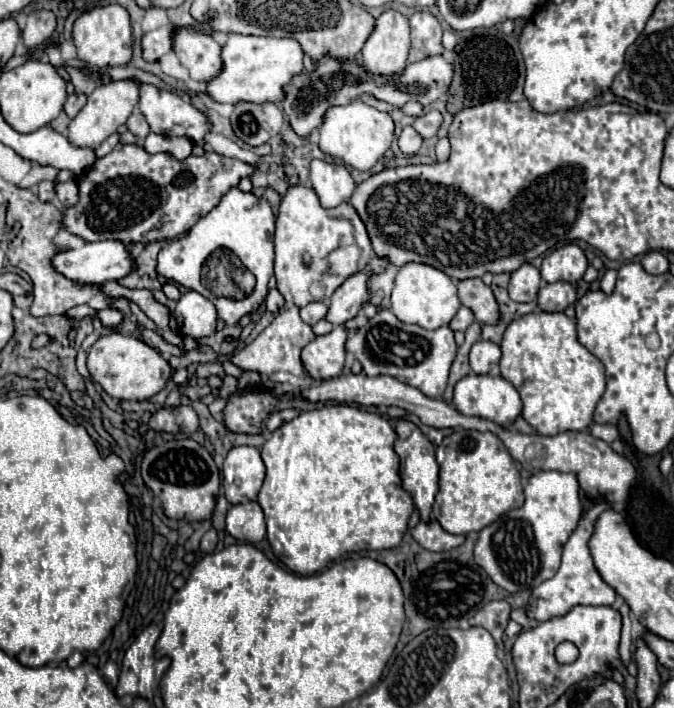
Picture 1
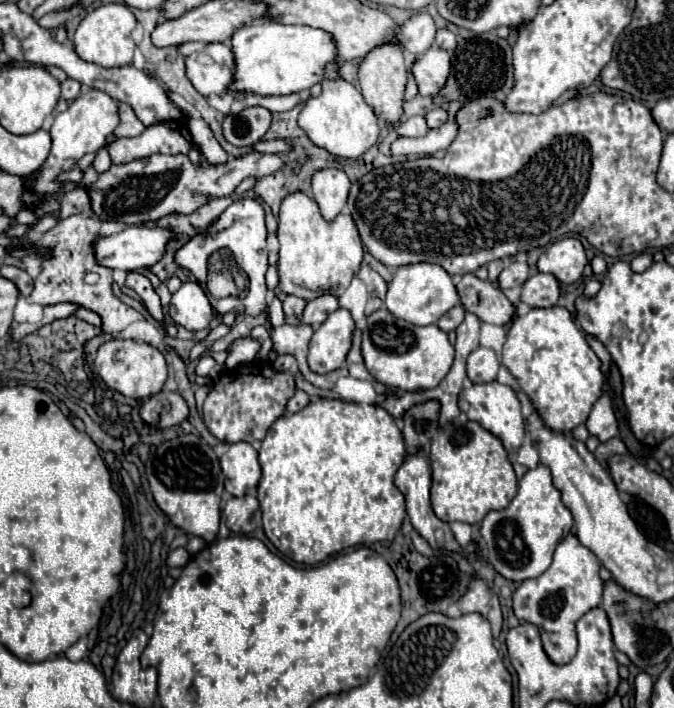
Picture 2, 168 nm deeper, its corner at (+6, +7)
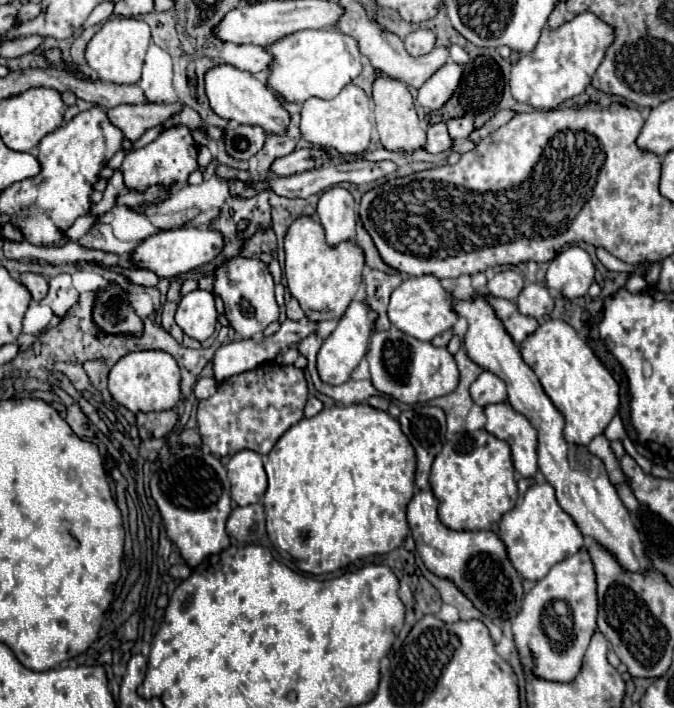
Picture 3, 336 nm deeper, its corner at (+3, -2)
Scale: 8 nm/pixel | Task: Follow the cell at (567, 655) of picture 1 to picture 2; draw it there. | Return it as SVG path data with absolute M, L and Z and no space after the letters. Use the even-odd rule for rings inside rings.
M568 533L558 543L552 565L540 577L524 581L514 593L512 607L516 617L540 629L544 651L558 665L568 663L576 653L576 645L578 645L576 631L574 631L576 619L580 619L580 615L584 615L592 607L598 607L602 601L604 583L598 571L600 571L600 563L594 557L594 553L586 549L576 539L574 533Z

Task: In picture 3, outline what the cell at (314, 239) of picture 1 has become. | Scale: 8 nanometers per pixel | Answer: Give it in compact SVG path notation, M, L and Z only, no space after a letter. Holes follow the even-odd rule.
M309 216L295 220L285 236L285 278L291 296L295 296L311 322L341 318L351 304L365 266L363 250L355 242L343 242L335 248L327 246L325 232L319 222Z

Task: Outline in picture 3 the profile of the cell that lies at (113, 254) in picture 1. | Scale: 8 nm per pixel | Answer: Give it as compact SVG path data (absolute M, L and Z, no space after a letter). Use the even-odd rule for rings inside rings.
M177 228L177 230L161 230L149 236L133 254L131 260L139 264L139 268L149 268L157 276L179 276L189 270L195 270L203 264L209 264L223 252L223 234L211 228Z

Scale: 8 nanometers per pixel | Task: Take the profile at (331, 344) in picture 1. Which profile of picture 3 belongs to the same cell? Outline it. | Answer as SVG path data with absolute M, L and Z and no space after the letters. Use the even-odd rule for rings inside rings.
M353 300L347 308L347 312L343 314L343 318L339 320L335 332L323 342L319 354L317 354L317 370L323 382L327 384L343 384L351 378L351 372L359 366L361 358L367 354L369 348L369 336L375 328L375 320L377 320L377 312L361 302L361 300Z

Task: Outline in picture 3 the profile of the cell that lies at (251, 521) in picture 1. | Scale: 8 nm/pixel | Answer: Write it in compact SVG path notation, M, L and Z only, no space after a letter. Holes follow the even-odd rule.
M249 504L245 508L237 506L231 512L229 520L227 520L227 534L233 536L241 544L253 544L253 542L257 542L265 534L265 510L263 510L263 504Z

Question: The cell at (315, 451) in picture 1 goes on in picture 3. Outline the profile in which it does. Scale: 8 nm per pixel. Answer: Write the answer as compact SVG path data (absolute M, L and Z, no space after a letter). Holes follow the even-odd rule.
M367 402L351 404L351 406L325 408L313 418L299 420L295 426L291 426L279 438L279 442L269 452L267 462L265 462L265 472L267 472L267 478L269 478L269 488L263 496L267 536L273 544L273 548L289 552L297 560L297 568L303 570L303 572L309 572L309 574L315 574L315 576L331 574L331 572L335 572L339 568L345 568L347 564L351 564L359 558L367 558L367 556L373 556L373 554L387 554L387 552L395 550L397 546L401 546L401 542L409 534L409 524L407 524L405 512L407 512L409 500L415 494L415 450L413 450L411 442L407 440L407 436L401 432L399 422L395 418L391 418L387 412L369 406Z

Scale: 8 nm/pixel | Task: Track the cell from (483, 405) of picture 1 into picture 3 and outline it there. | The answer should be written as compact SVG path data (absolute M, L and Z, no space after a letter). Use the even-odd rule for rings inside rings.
M507 404L485 406L485 430L511 446L515 470L523 478L533 478L537 468L537 432L531 422Z

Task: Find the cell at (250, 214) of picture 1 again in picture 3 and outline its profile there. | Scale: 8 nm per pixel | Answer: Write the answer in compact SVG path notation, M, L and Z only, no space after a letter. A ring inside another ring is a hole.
M233 258L217 268L215 274L215 294L219 294L225 302L225 316L229 324L241 338L253 338L261 334L271 322L279 318L279 306L275 302L275 284L261 260L251 258ZM247 300L251 308L241 308L241 302Z

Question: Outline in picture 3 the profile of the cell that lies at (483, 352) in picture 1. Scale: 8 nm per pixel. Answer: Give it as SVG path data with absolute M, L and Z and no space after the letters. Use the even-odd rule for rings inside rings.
M481 372L479 378L471 384L471 398L481 408L489 404L501 404L507 402L507 388L495 374Z

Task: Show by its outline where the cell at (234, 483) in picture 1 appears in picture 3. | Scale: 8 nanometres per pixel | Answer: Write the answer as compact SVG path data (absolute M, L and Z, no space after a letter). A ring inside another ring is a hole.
M241 450L231 456L227 464L229 482L231 482L231 498L239 506L255 504L263 498L267 490L267 476L263 470L261 456L253 450Z

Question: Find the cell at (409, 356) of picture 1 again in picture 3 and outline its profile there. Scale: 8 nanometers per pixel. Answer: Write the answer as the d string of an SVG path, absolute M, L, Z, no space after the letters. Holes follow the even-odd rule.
M397 328L373 332L367 362L371 368L373 386L405 404L425 404L433 398L453 392L459 384L459 370L447 348L435 348L431 342L415 340Z

